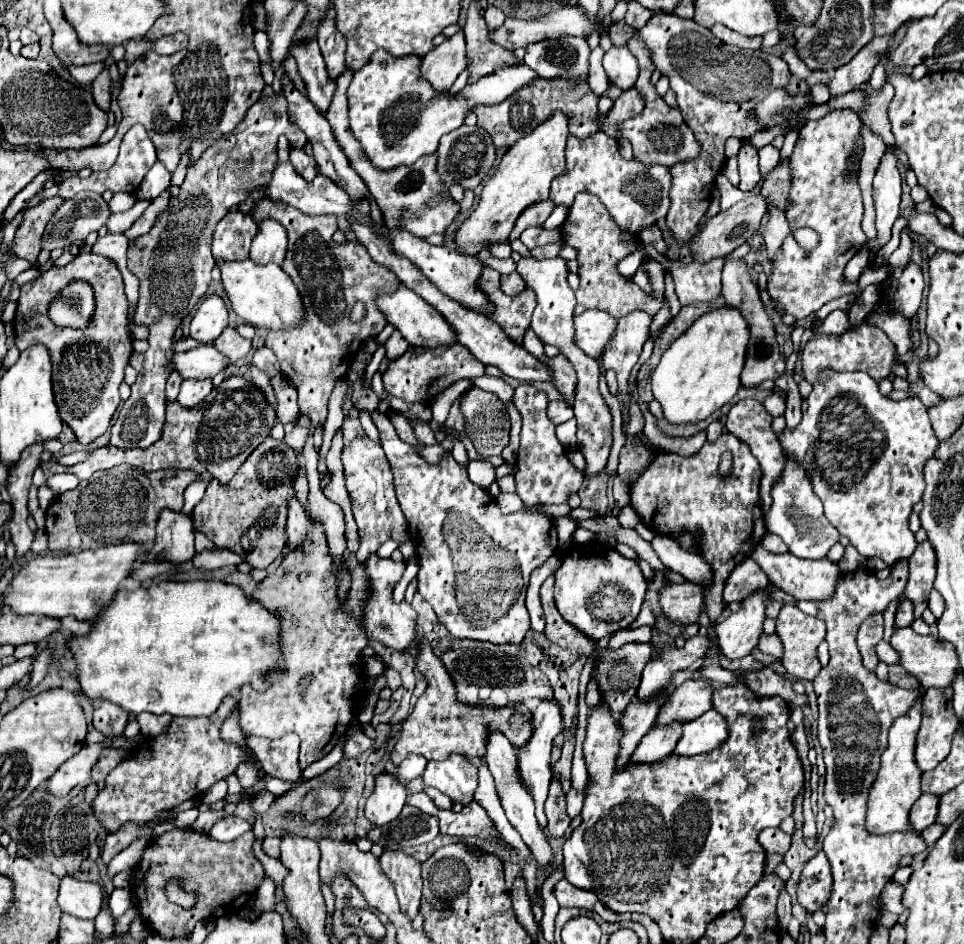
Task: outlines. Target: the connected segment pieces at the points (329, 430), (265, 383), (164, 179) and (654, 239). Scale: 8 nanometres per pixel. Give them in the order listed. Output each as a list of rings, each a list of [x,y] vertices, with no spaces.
[[[340,379],[330,396],[329,403],[328,403],[328,415],[326,422],[324,424],[324,435],[323,435],[323,442],[322,446],[319,450],[320,458],[318,460],[318,471],[320,474],[320,478],[324,477],[325,471],[327,469],[326,466],[326,454],[330,449],[332,438],[342,426],[344,421],[344,415],[342,411],[342,405],[344,402],[345,394],[348,390],[349,382],[347,379]]]
[[[250,366],[250,382],[258,388],[258,390],[264,390],[266,398],[268,398],[268,404],[276,410],[276,396],[274,396],[274,390],[272,390],[272,384],[270,384],[270,376],[262,370],[258,370],[256,366]]]
[[[156,162],[136,190],[135,195],[140,200],[152,201],[170,186],[170,180],[172,180],[172,174],[160,162]]]
[[[650,226],[648,230],[642,230],[642,232],[640,232],[640,242],[642,242],[642,244],[650,244],[650,246],[654,246],[660,254],[664,254],[666,248],[668,248],[668,244],[664,242],[662,232],[658,230],[658,226]]]

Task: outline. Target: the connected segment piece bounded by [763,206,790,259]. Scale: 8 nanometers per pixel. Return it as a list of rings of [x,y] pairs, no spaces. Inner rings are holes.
[[[772,206],[772,208],[768,210],[768,224],[766,224],[766,228],[764,228],[763,235],[769,259],[773,258],[773,252],[779,249],[783,244],[784,238],[788,236],[788,232],[790,232],[790,228],[788,228],[788,222],[786,222],[786,216],[784,216],[784,210]]]

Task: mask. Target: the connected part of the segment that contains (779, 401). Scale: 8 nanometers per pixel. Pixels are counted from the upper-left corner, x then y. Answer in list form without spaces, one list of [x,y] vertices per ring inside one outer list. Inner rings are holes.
[[[778,392],[772,394],[772,396],[768,396],[768,398],[764,400],[764,406],[766,406],[766,410],[768,410],[772,416],[784,416],[786,402],[784,402],[784,398],[782,398]]]

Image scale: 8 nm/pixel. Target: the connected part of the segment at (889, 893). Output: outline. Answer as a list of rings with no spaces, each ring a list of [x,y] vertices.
[[[890,880],[884,890],[882,890],[882,908],[892,912],[892,914],[902,914],[904,912],[904,906],[902,906],[902,892],[904,892],[904,886],[896,884],[894,880]]]

